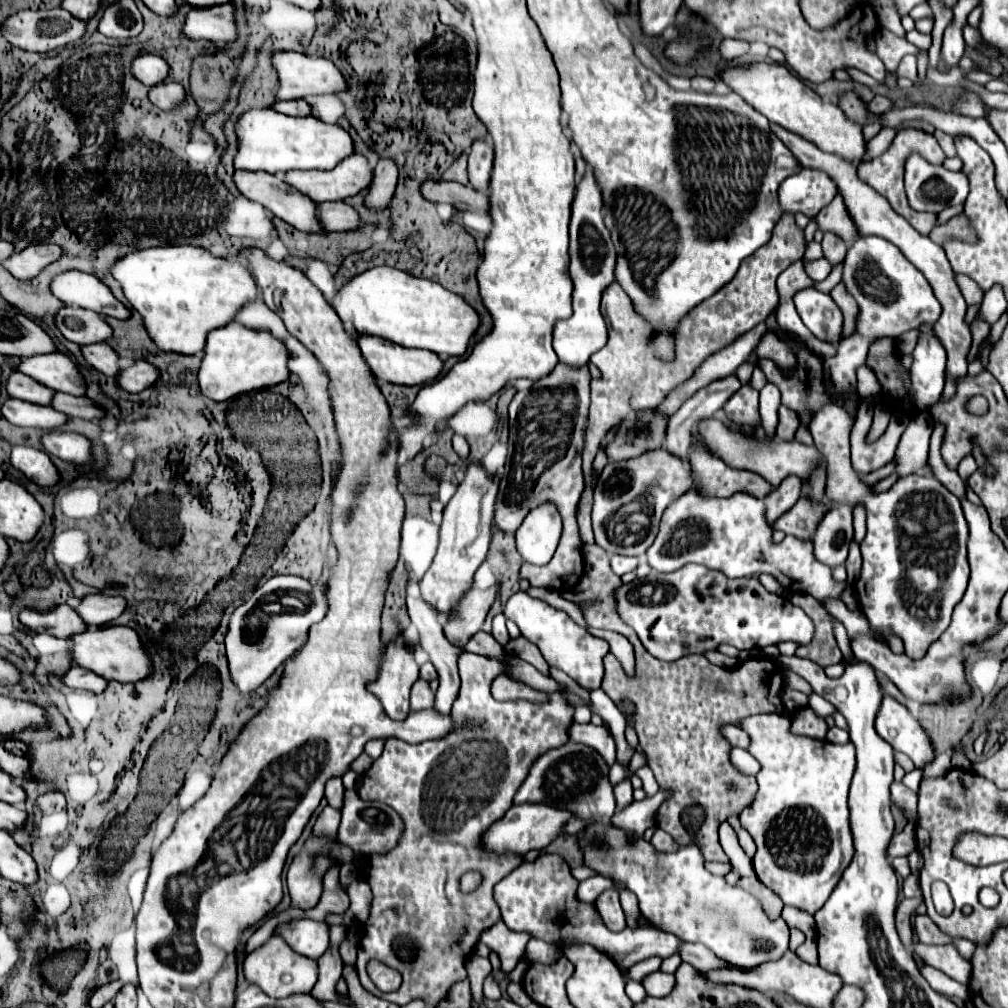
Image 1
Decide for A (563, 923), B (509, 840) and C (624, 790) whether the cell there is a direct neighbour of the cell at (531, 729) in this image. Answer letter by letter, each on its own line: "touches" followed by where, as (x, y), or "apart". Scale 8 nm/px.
A: touches (496, 883)
B: touches (492, 849)
C: apart

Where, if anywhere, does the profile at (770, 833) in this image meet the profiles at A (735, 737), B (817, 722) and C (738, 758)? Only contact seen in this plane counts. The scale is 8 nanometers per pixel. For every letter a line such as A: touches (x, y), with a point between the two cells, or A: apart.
A: touches (748, 734)
B: touches (801, 734)
C: touches (756, 760)

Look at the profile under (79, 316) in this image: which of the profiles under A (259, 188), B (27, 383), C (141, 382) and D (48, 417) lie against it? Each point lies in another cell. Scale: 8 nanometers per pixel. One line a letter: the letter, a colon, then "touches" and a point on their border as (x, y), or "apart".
A: apart
B: apart
C: apart
D: apart

